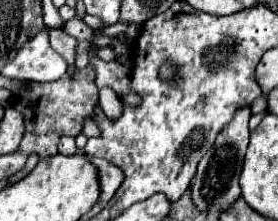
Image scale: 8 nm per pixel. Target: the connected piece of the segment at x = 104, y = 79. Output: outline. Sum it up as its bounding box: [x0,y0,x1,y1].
[88,44,136,104]

